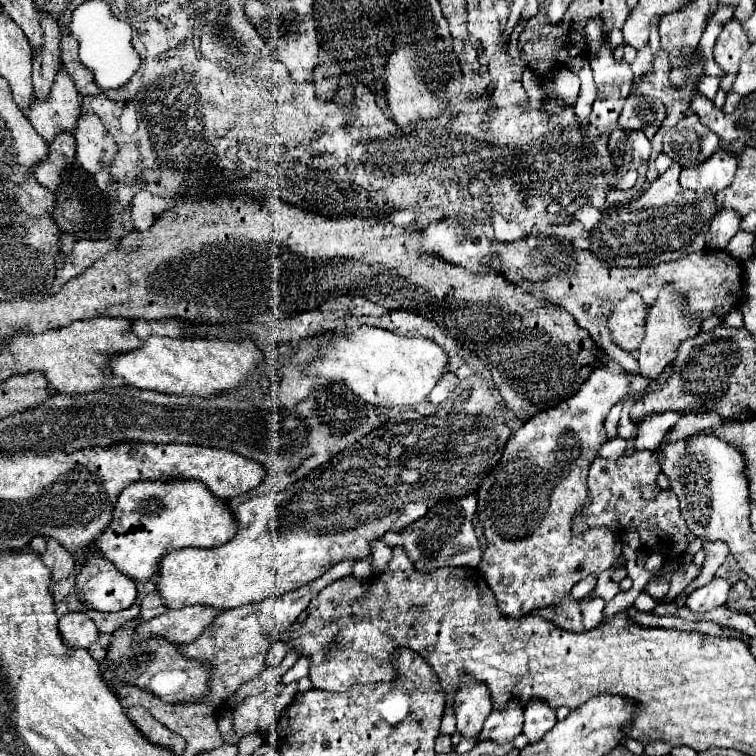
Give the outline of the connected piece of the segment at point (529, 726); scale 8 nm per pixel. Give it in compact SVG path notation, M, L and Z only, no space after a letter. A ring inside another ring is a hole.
M533 698L531 702L527 702L523 734L527 736L529 742L537 742L545 732L549 732L555 726L555 722L557 722L555 710L547 702L539 698Z

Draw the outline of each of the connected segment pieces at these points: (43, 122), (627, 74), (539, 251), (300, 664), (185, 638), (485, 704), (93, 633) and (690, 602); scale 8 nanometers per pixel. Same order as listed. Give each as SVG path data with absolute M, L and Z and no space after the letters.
M65 66L57 70L47 98L43 100L33 98L25 114L33 124L33 128L47 142L51 142L59 130L67 130L67 132L73 130L79 114L79 100L77 100L75 84L69 72L65 70Z
M589 18L583 26L583 34L585 40L589 44L589 62L593 68L593 76L595 76L595 84L597 84L597 98L593 102L593 110L591 110L591 124L597 126L601 132L611 132L617 126L617 118L621 114L623 102L631 92L633 86L633 72L631 66L625 60L615 60L613 56L613 48L609 46L609 38L607 32L603 30L603 20L601 18Z
M529 234L513 242L493 242L493 244L497 246L497 256L501 260L501 274L513 286L531 294L537 300L567 310L575 318L575 322L588 331L597 350L609 356L613 362L621 364L623 370L629 374L639 374L639 362L629 352L623 352L617 344L613 344L607 330L607 315L611 312L613 300L621 298L621 294L617 293L626 295L630 291L639 292L643 296L643 302L651 306L655 304L659 290L671 284L685 298L683 300L685 318L687 320L701 318L701 322L711 316L723 320L739 304L739 298L743 298L743 264L739 260L733 260L723 250L705 248L701 252L693 252L679 260L665 262L659 266L621 268L621 266L611 266L599 260L589 250L579 250L571 242L555 236Z
M299 656L299 660L295 662L295 666L291 670L287 670L287 674L283 676L283 682L289 684L289 682L297 682L303 676L307 676L309 674L309 662L311 662L309 656Z
M199 604L167 610L161 616L139 624L137 638L145 640L151 634L157 634L175 644L189 644L195 638L199 638L221 612L223 610L217 610L211 606L199 606Z
M461 674L461 688L457 690L455 696L457 730L465 738L477 738L491 710L493 710L493 702L489 688L483 682L469 678L469 674Z
M67 612L61 616L59 632L63 642L71 648L89 648L99 638L97 626L83 612Z
M713 578L707 586L695 590L689 598L687 598L687 608L693 612L707 612L713 610L717 606L723 606L727 600L731 584L727 582L727 578Z

